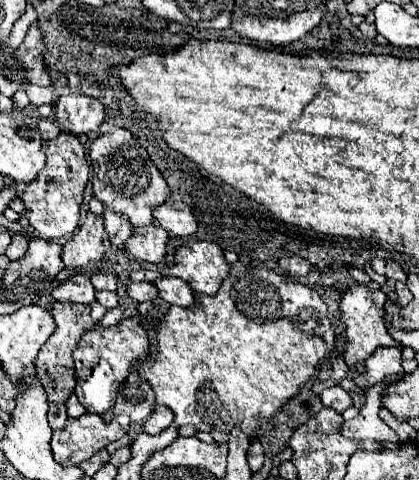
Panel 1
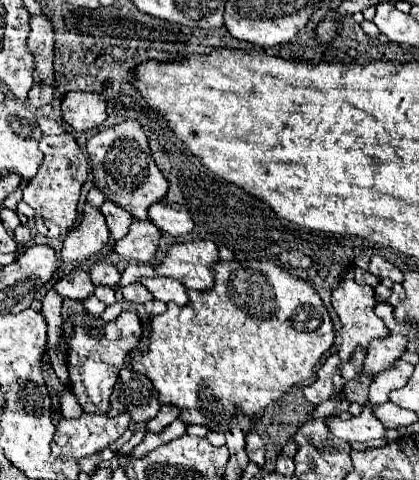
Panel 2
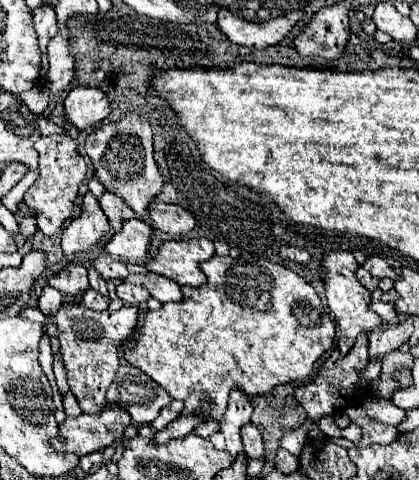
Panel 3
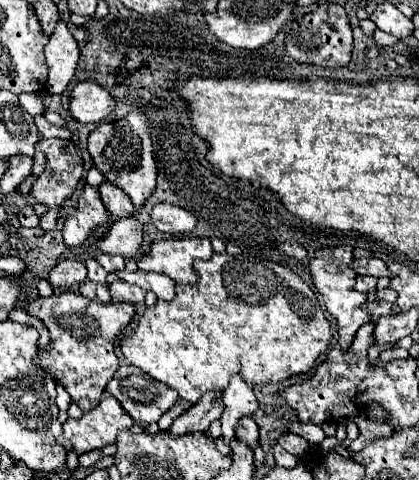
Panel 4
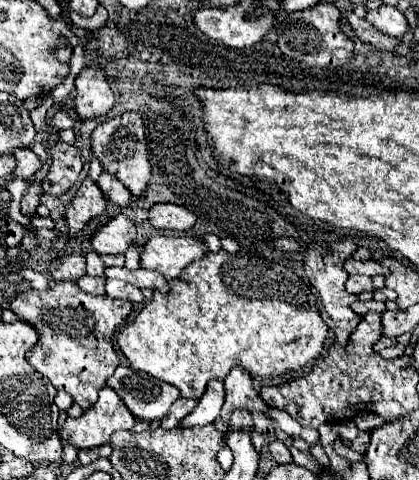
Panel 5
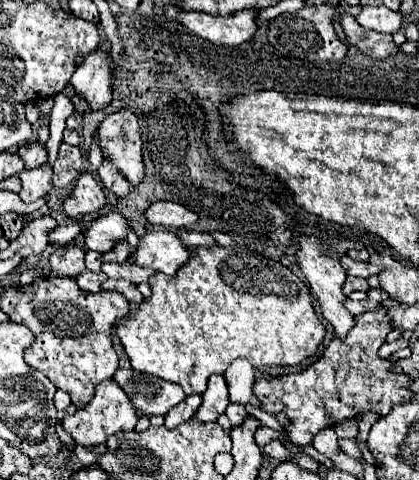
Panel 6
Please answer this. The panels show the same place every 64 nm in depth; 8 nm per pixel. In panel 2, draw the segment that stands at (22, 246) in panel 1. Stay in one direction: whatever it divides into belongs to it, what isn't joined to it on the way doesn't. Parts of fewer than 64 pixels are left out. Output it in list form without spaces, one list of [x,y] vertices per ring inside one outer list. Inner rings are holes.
[[[22,224],[22,226],[18,226],[18,228],[14,230],[14,238],[16,238],[16,242],[18,242],[18,248],[20,248],[20,250],[18,250],[18,254],[20,254],[20,252],[24,250],[22,246],[26,244],[26,240],[32,240],[32,232],[30,232],[30,228],[28,228],[28,226],[24,226],[24,224]]]

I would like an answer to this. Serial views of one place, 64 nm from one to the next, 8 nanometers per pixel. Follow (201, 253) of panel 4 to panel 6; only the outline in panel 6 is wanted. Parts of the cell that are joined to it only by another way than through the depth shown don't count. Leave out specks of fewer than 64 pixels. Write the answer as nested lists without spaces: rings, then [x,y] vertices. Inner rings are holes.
[[[152,230],[138,240],[138,246],[132,250],[132,258],[138,266],[174,276],[176,270],[190,258],[190,252],[174,232]]]

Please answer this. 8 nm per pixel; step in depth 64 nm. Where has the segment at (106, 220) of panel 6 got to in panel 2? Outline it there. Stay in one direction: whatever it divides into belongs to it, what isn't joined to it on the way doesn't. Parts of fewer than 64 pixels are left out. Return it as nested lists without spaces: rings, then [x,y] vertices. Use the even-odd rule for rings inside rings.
[[[132,220],[128,234],[122,240],[116,240],[112,250],[134,262],[152,264],[158,248],[158,238],[160,238],[160,230],[150,220],[146,222]]]

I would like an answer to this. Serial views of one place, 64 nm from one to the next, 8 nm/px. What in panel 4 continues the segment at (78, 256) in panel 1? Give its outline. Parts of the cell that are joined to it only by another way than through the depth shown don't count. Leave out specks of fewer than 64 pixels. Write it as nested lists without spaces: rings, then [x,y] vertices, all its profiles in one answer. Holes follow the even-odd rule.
[[[86,184],[82,194],[78,196],[76,212],[66,216],[64,242],[70,248],[84,244],[84,240],[92,236],[92,230],[96,230],[106,218],[108,218],[108,210],[104,210],[100,192]]]

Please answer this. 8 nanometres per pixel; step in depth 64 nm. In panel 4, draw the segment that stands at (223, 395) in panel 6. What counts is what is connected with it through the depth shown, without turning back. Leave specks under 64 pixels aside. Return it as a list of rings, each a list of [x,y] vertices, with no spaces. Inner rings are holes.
[[[206,392],[200,402],[196,402],[186,414],[174,420],[172,428],[168,430],[172,436],[184,436],[188,432],[196,430],[208,430],[212,420],[216,420],[222,414],[222,394],[218,392]]]

